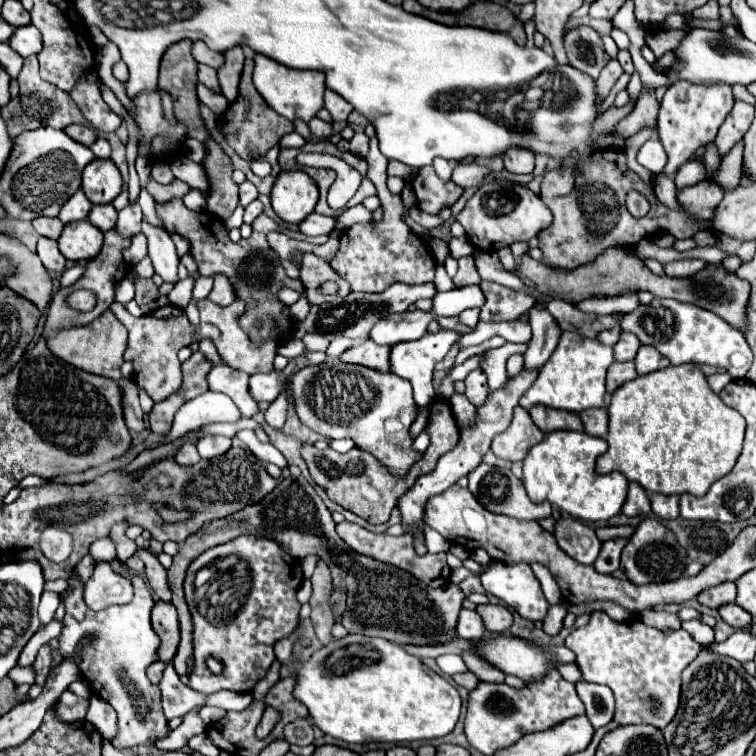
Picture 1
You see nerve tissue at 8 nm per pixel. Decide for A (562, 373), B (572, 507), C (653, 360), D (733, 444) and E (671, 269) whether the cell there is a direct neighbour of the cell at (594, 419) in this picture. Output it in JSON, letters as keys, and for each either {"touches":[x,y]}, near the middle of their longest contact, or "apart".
{"A":{"touches":[591,407]},"B":{"touches":[593,435]},"C":"apart","D":{"touches":[608,422]},"E":"apart"}

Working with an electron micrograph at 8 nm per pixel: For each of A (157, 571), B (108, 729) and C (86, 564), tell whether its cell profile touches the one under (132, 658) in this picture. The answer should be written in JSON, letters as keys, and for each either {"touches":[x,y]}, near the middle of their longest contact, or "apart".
{"A":{"touches":[148,584]},"B":{"touches":[113,709]},"C":{"touches":[78,578]}}

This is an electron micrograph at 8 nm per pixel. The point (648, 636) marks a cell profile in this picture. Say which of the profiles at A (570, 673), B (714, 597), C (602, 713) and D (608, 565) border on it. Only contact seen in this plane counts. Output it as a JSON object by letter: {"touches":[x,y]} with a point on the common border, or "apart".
{"A":{"touches":[579,670]},"B":"apart","C":{"touches":[607,687]},"D":"apart"}

